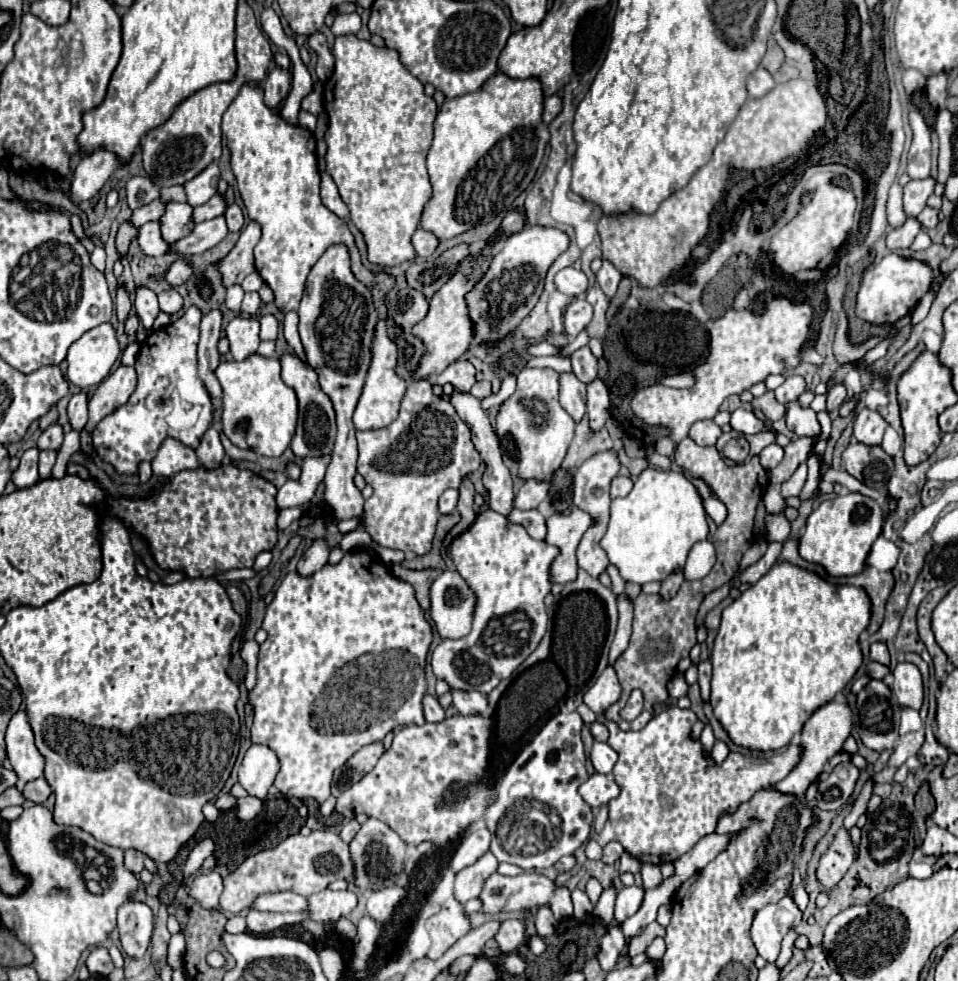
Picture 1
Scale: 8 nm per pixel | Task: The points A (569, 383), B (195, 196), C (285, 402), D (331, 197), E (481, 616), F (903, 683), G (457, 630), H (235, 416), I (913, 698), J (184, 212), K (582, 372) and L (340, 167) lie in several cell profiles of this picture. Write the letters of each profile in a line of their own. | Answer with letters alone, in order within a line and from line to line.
A
B
C H
D
E
F I
G
J
K
L

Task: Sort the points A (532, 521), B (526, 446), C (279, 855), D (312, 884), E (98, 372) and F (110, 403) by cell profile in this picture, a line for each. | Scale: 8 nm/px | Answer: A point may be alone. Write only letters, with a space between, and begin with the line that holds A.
A
B
C D
E
F

